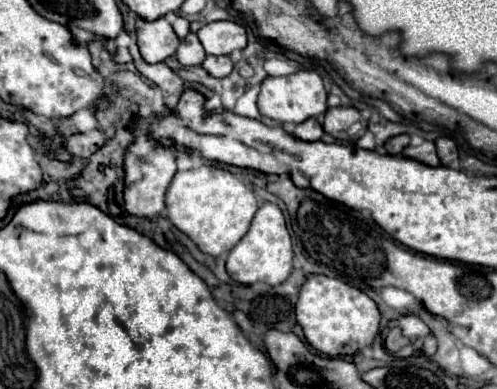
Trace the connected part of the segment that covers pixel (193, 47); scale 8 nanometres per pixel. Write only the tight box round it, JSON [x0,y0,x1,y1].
[176,33,206,67]

